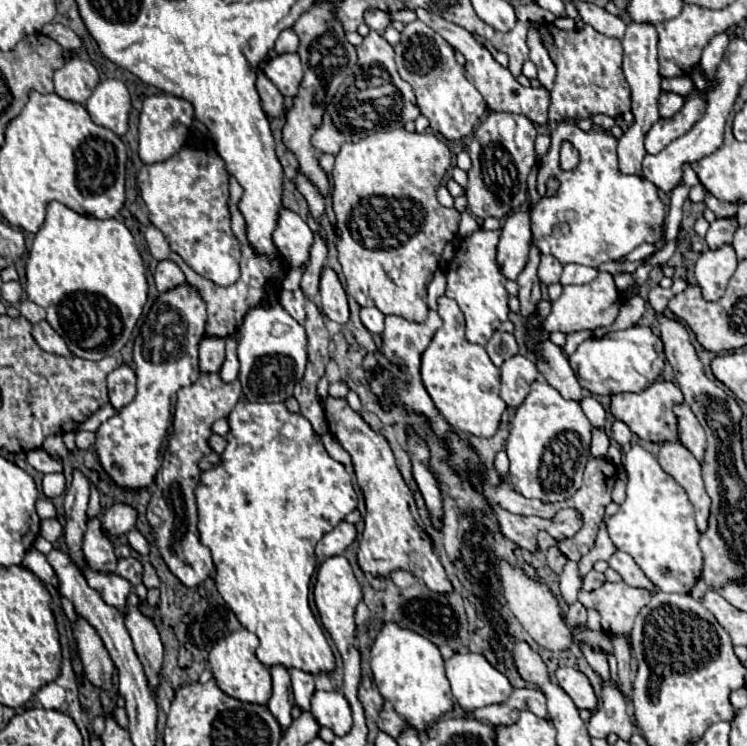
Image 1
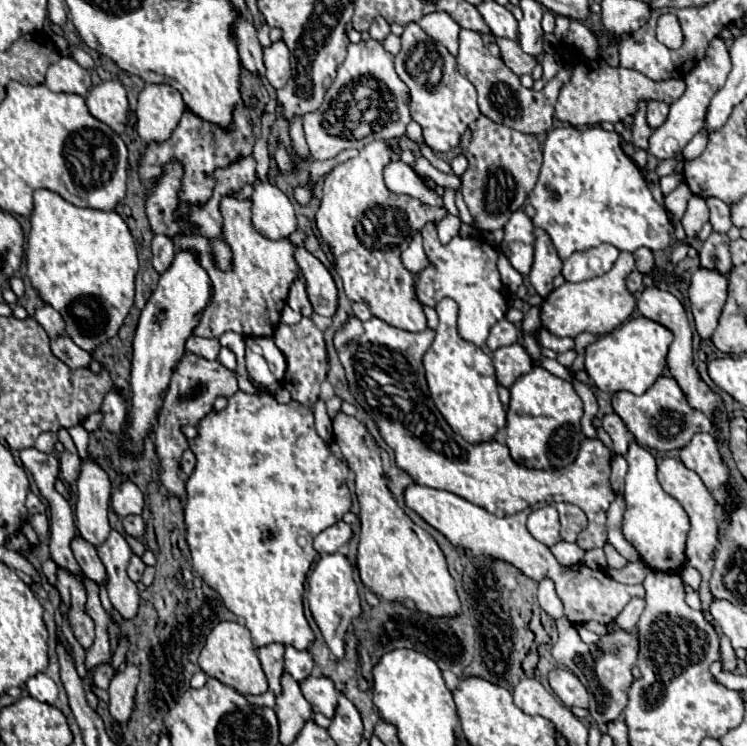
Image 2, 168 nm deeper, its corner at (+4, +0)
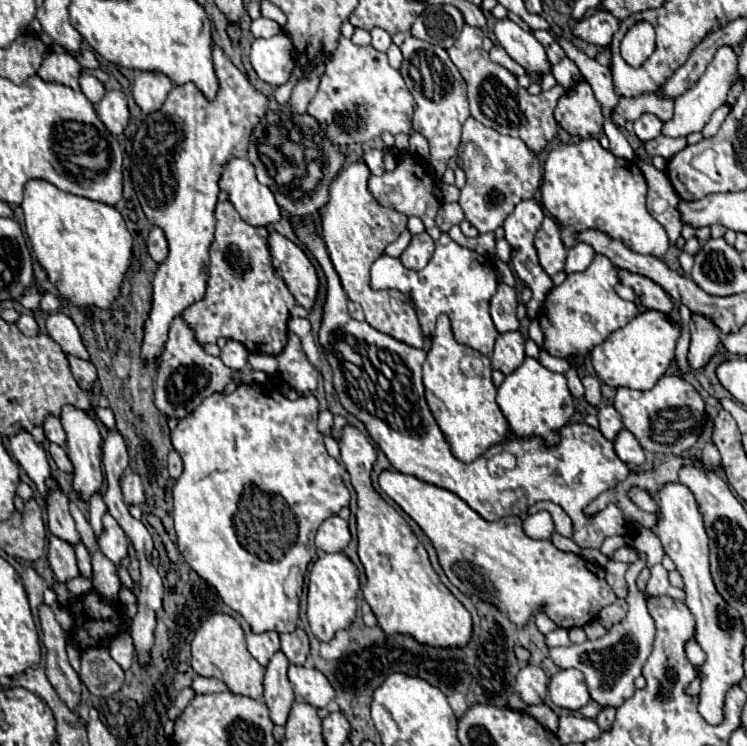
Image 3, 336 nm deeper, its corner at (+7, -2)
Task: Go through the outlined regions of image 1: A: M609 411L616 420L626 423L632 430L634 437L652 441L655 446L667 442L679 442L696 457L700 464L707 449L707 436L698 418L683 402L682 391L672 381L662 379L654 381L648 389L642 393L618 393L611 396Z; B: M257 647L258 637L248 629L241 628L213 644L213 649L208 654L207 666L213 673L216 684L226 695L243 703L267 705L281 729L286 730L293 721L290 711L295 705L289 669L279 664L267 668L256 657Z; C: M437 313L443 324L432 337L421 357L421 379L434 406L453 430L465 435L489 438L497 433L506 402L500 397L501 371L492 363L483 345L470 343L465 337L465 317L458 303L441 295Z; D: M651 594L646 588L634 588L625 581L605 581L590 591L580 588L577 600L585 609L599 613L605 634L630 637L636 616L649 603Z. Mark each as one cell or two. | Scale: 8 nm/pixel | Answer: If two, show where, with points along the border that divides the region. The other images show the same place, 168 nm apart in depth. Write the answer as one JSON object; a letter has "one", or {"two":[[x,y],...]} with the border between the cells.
{"A":{"two":[[683,402],[672,409],[677,419],[679,441]]},"B":{"two":[[269,668],[271,693],[267,704]]},"C":"one","D":"one"}

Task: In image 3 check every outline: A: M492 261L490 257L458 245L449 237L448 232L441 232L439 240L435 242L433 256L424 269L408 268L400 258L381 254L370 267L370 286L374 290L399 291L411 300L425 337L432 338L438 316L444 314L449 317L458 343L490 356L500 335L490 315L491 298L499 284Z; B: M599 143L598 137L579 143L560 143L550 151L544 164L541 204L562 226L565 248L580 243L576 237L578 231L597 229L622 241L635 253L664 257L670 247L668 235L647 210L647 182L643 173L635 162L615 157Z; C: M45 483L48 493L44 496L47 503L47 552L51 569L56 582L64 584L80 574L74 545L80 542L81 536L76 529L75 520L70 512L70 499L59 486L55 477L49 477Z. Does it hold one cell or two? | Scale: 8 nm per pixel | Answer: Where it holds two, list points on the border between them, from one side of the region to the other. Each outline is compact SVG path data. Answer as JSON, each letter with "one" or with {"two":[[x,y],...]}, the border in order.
{"A":"one","B":"one","C":{"two":[[49,534],[57,535],[67,540],[73,546]]}}

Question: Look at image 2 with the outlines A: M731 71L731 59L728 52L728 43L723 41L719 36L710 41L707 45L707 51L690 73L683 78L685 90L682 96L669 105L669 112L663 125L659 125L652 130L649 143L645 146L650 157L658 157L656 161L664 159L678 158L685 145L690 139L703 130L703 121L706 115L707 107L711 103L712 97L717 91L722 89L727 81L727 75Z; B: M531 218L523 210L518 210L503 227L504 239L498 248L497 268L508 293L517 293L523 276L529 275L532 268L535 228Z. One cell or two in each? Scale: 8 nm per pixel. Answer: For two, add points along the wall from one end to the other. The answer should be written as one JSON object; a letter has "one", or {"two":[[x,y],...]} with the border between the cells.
{"A":"one","B":{"two":[[500,254],[502,253],[522,276]]}}

